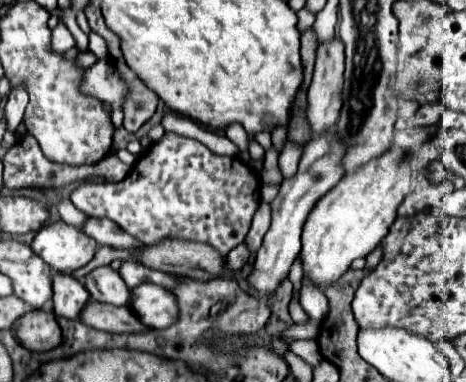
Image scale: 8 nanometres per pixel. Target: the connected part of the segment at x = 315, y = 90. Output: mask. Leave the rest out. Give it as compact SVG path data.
M333 38L329 42L319 44L317 48L317 60L313 68L311 86L307 90L307 120L313 128L313 136L319 136L327 130L331 130L337 124L339 112L341 112L341 90L343 90L343 42Z

